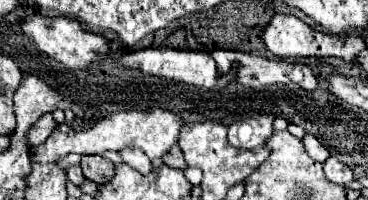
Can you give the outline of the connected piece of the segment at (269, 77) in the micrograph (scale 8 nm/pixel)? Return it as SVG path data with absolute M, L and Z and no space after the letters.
M223 49L213 51L211 57L217 61L217 67L221 67L221 71L229 71L231 65L237 61L241 65L237 81L245 87L295 83L297 87L301 87L309 93L313 93L319 87L317 75L313 75L311 67L305 63L289 63L289 61L281 61L281 59L275 61L275 59L267 59L267 57L223 51Z

